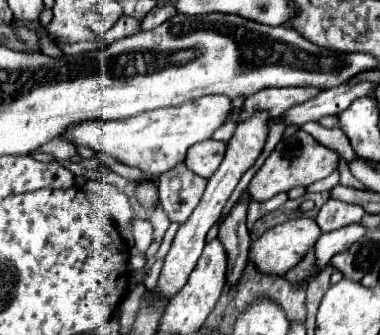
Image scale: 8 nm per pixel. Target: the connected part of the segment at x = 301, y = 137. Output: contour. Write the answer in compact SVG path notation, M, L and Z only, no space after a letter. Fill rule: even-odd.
M299 129L293 137L277 143L273 153L265 159L263 167L251 179L247 191L253 201L267 201L277 193L287 193L293 187L307 187L319 179L325 179L337 169L337 163L339 163L339 155L335 151L319 145L309 133Z

